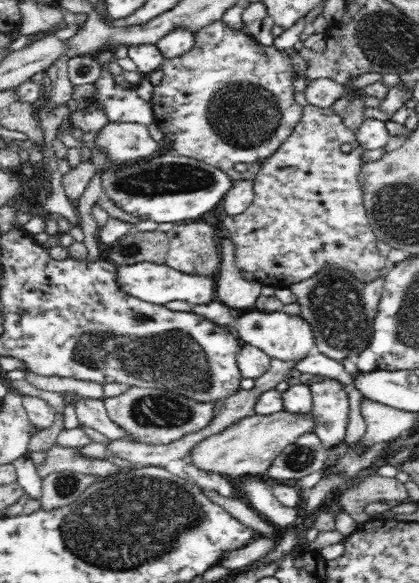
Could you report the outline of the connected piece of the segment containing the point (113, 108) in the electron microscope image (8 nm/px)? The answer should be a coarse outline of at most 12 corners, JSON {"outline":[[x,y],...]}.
{"outline":[[115,46],[92,56],[101,74],[92,104],[109,123],[155,122],[153,105],[109,71]]}

